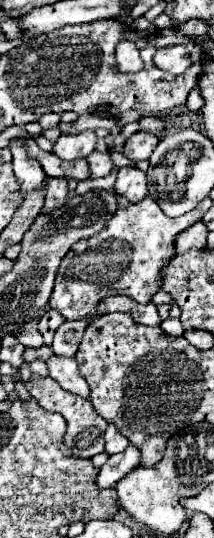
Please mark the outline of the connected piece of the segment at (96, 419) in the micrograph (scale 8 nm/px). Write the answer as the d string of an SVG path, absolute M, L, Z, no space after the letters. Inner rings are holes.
M32 375L30 381L26 383L26 389L28 393L46 409L46 411L52 411L52 413L60 413L66 423L68 423L68 431L64 435L64 443L72 449L72 453L76 457L82 457L82 459L90 459L98 453L104 451L104 429L108 427L108 421L102 419L92 403L84 397L78 397L78 395L72 395L68 391L64 391L60 385L56 385L56 381L52 377L38 377L38 375Z

